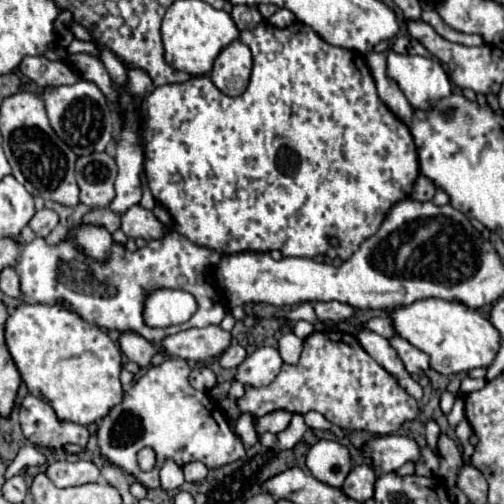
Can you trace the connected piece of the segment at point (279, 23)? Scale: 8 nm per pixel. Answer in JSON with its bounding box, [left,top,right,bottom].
[267,10,295,28]

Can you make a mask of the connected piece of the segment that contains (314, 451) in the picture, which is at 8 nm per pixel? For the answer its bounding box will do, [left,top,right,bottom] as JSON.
[307,440,351,488]

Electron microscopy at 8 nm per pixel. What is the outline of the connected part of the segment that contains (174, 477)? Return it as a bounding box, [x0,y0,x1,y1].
[161,462,183,490]

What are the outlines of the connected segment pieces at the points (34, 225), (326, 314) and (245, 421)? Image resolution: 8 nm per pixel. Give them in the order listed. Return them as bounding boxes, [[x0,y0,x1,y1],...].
[[29,210,59,238],[315,302,355,322],[235,414,259,448]]

